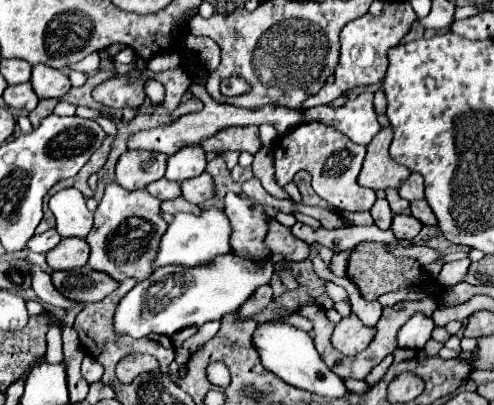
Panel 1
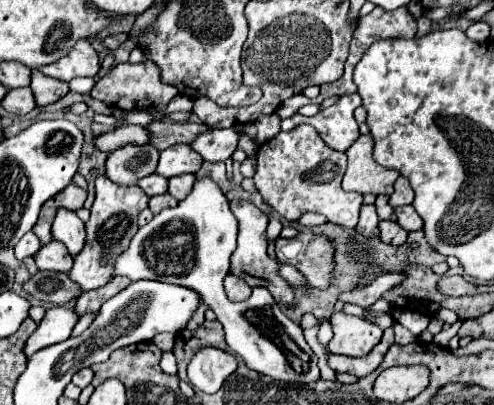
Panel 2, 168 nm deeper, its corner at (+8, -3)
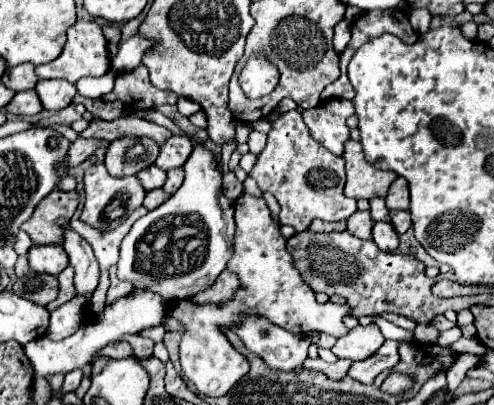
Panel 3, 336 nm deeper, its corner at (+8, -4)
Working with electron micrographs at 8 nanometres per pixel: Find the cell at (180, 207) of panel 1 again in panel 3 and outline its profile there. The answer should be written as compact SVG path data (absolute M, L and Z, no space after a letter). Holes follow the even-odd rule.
M160 188L160 190L150 190L150 192L146 192L144 206L146 206L148 210L154 210L154 208L158 208L160 204L164 204L168 198L170 198L170 196L168 196L162 188Z

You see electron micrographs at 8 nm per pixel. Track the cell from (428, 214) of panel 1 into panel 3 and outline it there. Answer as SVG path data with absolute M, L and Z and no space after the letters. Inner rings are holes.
M392 210L392 212L390 212L390 218L392 218L392 226L396 228L398 234L404 234L408 228L412 228L410 212L404 212L404 210Z

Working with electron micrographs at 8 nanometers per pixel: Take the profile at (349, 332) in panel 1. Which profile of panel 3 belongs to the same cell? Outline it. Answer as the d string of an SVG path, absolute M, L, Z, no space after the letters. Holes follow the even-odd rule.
M376 324L356 326L346 336L340 336L332 348L338 358L348 360L366 360L372 356L384 342L384 336Z

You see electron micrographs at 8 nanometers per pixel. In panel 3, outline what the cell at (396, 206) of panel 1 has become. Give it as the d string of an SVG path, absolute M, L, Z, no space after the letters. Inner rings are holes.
M372 198L370 200L370 214L372 214L372 220L388 220L388 216L390 216L390 212L388 212L388 208L386 208L386 202L384 202L384 198Z

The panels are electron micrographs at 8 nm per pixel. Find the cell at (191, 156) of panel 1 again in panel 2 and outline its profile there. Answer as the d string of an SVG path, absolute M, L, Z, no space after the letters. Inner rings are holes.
M172 145L168 149L164 149L160 153L160 161L158 161L158 175L166 175L176 177L176 175L184 175L184 173L196 173L202 165L202 157L190 147L190 145Z

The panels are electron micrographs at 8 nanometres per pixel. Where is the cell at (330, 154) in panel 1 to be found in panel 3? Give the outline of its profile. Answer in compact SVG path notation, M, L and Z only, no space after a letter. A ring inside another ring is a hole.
M298 110L282 114L282 118L272 126L274 128L268 134L268 144L260 152L250 176L256 180L262 192L272 192L276 196L282 208L280 224L288 224L296 232L304 232L314 218L328 222L348 220L348 216L352 216L358 208L354 198L344 196L344 158L334 156L318 140L314 140Z

